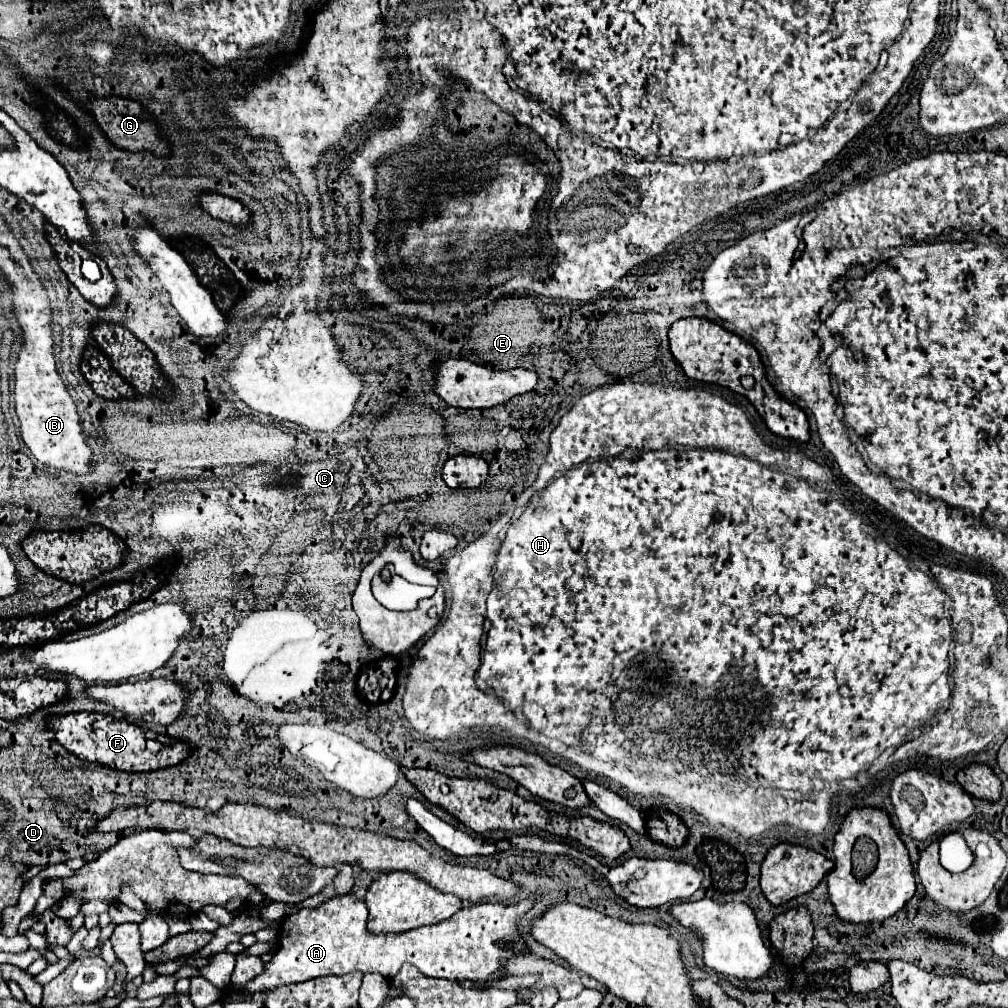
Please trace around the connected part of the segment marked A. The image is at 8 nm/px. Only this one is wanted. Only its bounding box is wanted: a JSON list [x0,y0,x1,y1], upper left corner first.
[226,894,532,996]

